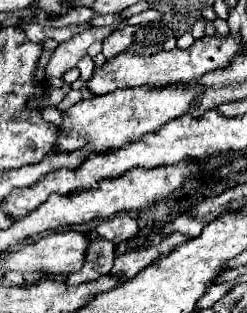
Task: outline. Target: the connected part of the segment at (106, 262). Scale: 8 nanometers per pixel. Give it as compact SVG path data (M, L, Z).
M91 232L91 248L87 248L87 260L83 260L81 272L69 276L71 282L83 284L87 280L95 280L103 274L109 274L113 268L113 256L115 256L115 244Z

